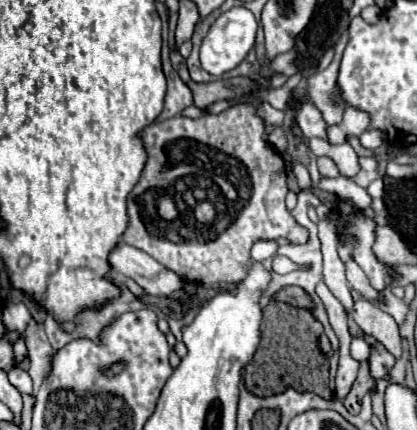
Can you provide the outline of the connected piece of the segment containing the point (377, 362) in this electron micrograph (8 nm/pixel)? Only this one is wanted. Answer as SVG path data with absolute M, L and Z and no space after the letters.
M373 343L371 345L371 355L369 355L369 371L373 379L381 379L385 373L391 371L395 365L395 357L385 349L383 343Z

